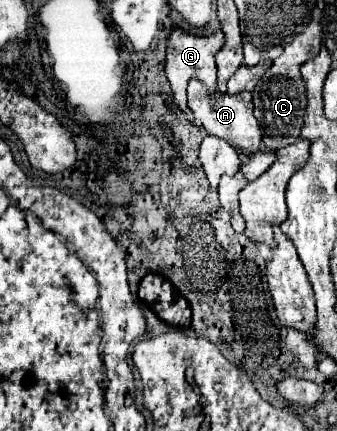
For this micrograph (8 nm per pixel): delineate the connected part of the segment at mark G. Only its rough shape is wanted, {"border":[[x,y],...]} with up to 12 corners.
{"border":[[172,29],[166,77],[176,105],[186,105],[186,85],[196,77],[216,87],[214,55],[224,45],[220,31],[194,35]]}

